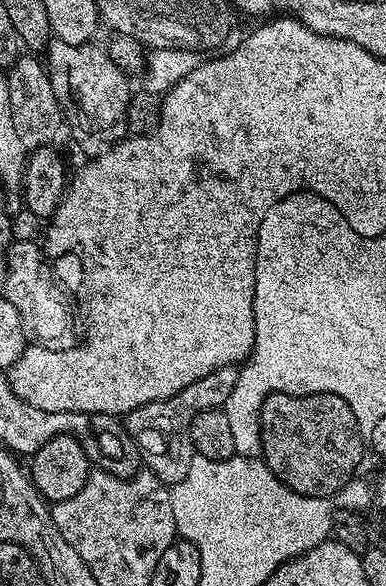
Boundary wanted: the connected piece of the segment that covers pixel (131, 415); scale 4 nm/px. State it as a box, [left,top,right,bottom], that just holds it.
[124,365,238,468]

